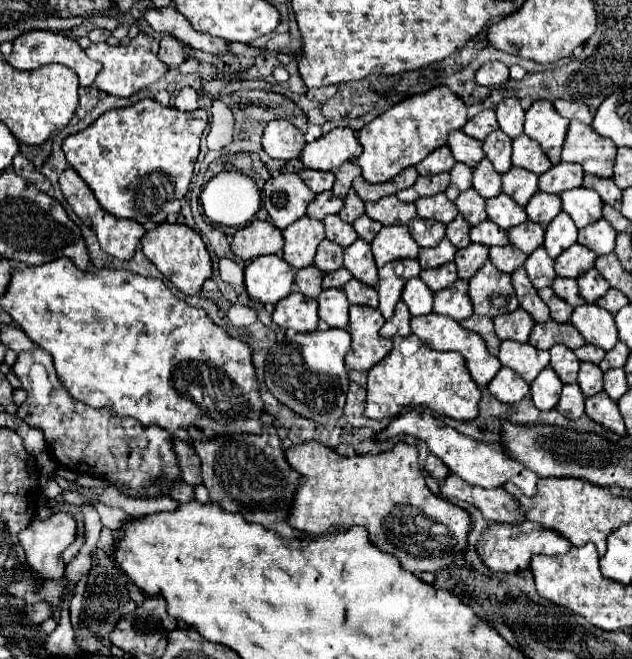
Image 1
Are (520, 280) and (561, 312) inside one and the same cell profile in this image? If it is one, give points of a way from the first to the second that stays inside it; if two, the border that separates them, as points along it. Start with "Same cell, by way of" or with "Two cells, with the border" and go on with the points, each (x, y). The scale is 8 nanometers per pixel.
Two cells, with the border (537, 291), (538, 296), (540, 296), (540, 298), (547, 304), (547, 307), (550, 309), (551, 319)

